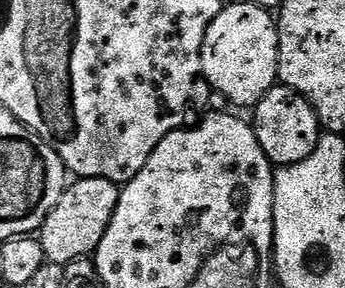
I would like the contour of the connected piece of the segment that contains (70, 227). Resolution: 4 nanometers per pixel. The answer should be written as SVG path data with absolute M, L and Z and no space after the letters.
M78 178L75 183L75 186L74 183L67 185L52 212L48 212L48 216L43 220L40 231L40 241L46 253L46 260L61 266L68 265L72 260L91 257L97 251L100 240L104 240L104 232L108 232L108 224L116 212L120 193L119 183L109 182L103 178Z

